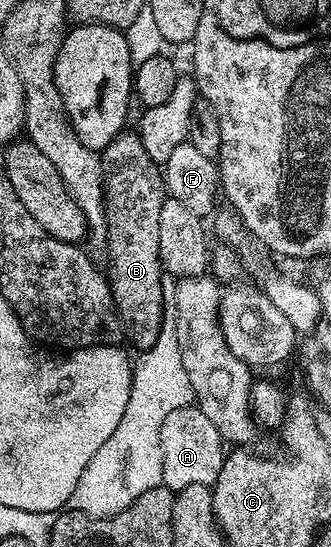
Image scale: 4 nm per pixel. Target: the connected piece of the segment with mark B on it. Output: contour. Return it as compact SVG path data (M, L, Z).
M124 130L120 132L113 142L103 149L100 155L100 164L103 168L104 195L107 211L107 256L109 258L109 270L107 277L111 286L115 309L122 322L124 339L136 347L138 351L148 349L157 342L163 317L166 315L165 303L167 297L163 292L163 277L165 270L160 262L160 243L158 231L160 230L161 206L167 199L164 180L160 169L153 164L149 154L142 146L136 131Z

